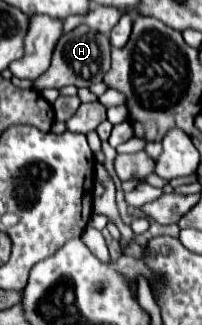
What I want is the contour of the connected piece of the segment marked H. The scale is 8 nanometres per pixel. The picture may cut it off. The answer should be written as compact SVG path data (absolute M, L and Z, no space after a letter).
M85 24L77 26L75 30L71 30L69 34L63 34L53 50L53 60L47 72L43 72L43 76L39 76L33 86L41 92L45 88L63 88L63 86L91 86L93 78L95 82L101 82L105 72L109 70L109 52L111 52L111 44L109 38L105 34L93 32L91 28L87 28Z

